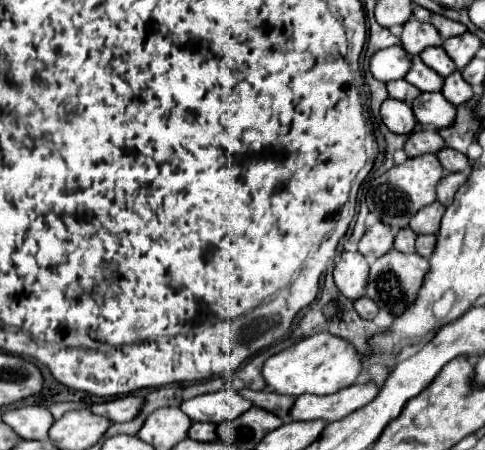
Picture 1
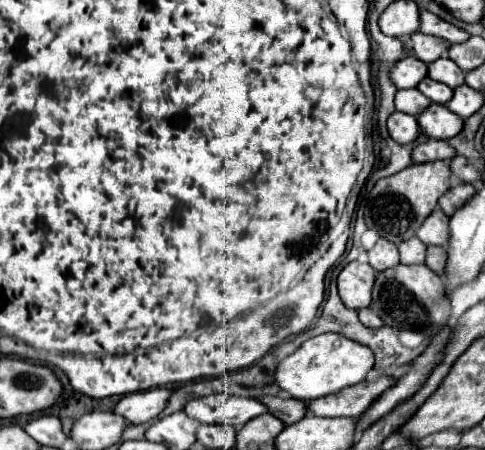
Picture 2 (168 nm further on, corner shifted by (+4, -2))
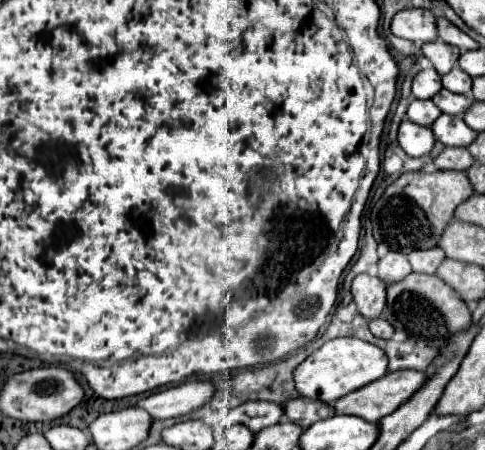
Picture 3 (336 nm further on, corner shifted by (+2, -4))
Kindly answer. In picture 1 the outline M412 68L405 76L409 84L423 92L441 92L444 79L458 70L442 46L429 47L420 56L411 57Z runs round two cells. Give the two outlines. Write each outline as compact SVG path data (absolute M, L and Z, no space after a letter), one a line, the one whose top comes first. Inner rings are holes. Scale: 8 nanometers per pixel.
M442 46L425 49L420 58L423 64L437 72L443 79L458 70Z
M420 56L411 57L412 68L405 76L409 84L419 88L423 92L441 92L444 86L444 79L437 72L431 70L421 61Z

